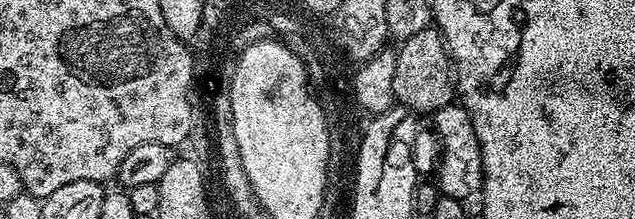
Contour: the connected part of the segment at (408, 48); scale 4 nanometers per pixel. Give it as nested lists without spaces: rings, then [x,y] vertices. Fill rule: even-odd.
[[[430,28],[423,32],[415,32],[415,36],[400,43],[396,55],[393,96],[405,109],[421,116],[429,116],[433,111],[454,101],[455,74],[451,69],[449,51],[445,49],[445,40],[441,37],[440,30]]]

